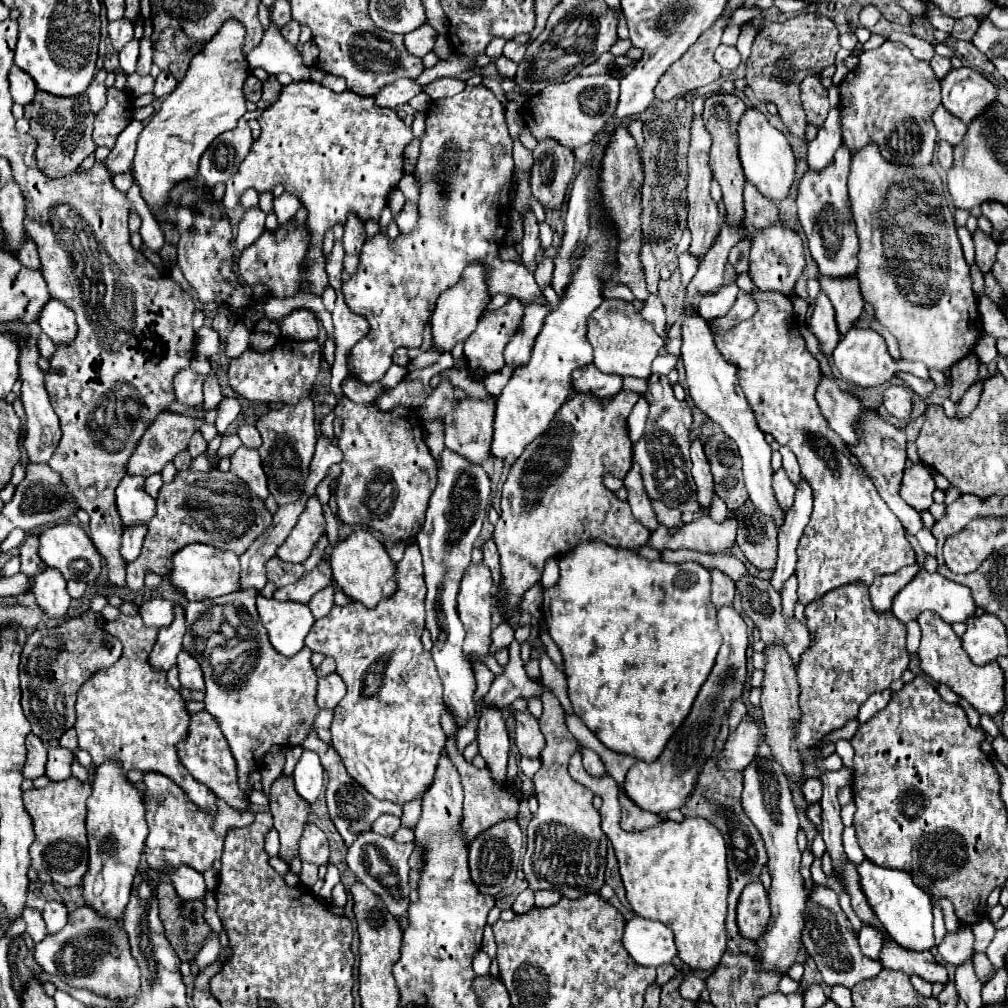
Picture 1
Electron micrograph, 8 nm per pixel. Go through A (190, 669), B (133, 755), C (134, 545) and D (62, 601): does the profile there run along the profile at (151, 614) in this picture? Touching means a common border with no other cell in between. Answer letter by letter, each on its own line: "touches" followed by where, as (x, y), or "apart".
A: apart
B: touches (145, 623)
C: apart
D: apart

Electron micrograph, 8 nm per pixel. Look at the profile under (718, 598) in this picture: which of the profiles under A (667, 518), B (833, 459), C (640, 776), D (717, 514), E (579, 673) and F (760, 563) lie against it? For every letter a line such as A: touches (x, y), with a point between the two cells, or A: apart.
A: apart
B: apart
C: touches (725, 605)
D: apart
E: touches (709, 592)
F: apart

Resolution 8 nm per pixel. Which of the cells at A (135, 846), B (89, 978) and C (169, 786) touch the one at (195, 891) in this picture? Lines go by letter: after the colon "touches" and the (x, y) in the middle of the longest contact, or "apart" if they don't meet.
A: apart
B: apart
C: touches (188, 867)

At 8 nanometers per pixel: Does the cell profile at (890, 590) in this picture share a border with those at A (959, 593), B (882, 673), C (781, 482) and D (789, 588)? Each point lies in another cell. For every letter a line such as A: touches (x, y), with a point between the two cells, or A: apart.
A: touches (902, 588)
B: touches (873, 605)
C: apart
D: apart

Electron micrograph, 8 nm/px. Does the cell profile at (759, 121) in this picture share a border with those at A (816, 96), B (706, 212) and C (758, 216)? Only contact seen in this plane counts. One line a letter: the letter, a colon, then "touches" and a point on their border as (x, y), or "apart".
A: apart
B: apart
C: touches (760, 192)

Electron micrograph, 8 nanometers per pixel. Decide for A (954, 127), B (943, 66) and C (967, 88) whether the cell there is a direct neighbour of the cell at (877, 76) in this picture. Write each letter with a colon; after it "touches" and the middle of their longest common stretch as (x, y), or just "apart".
A: touches (933, 123)
B: touches (934, 73)
C: touches (939, 94)

